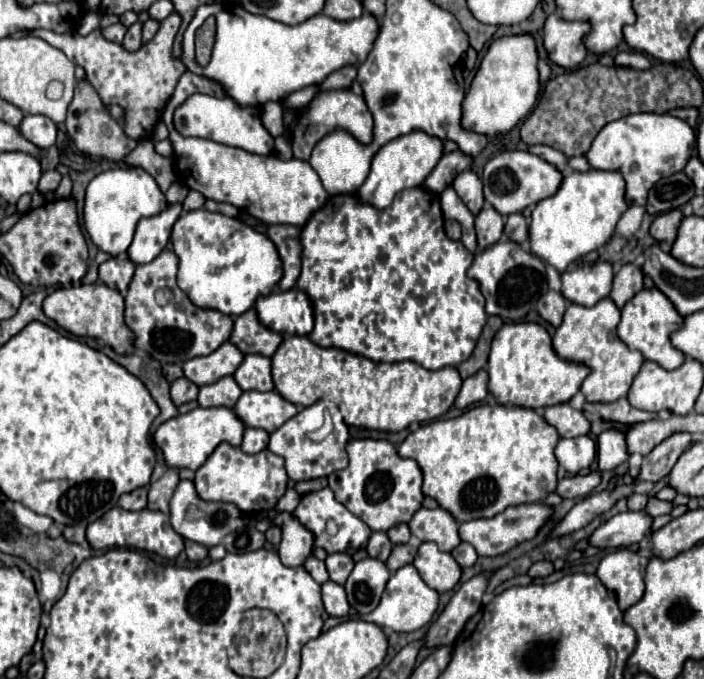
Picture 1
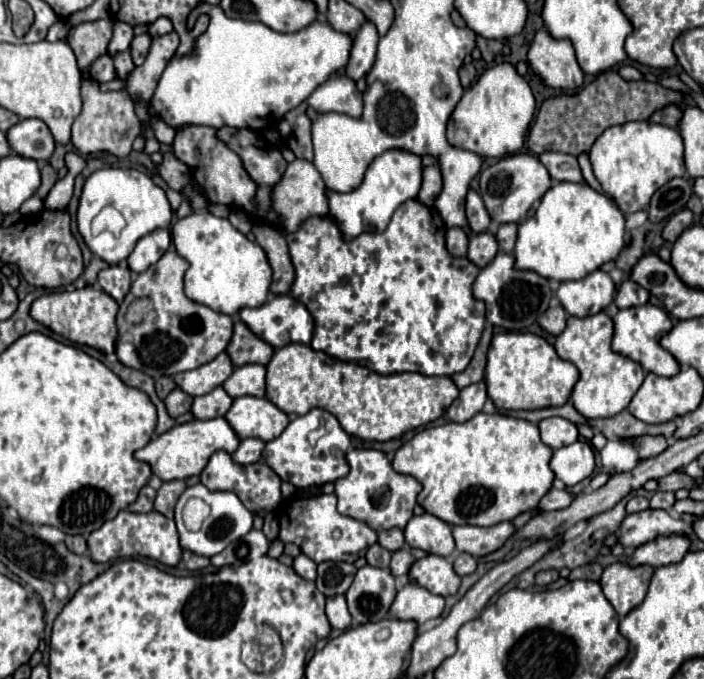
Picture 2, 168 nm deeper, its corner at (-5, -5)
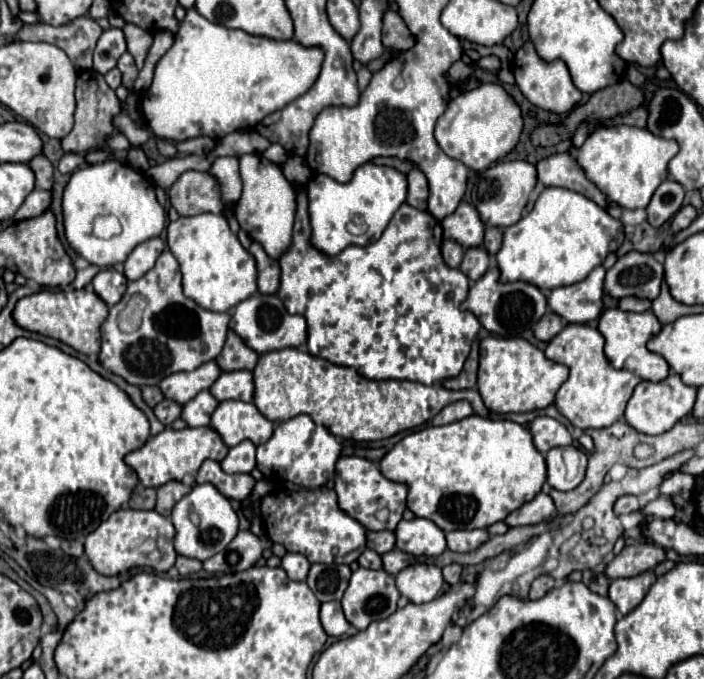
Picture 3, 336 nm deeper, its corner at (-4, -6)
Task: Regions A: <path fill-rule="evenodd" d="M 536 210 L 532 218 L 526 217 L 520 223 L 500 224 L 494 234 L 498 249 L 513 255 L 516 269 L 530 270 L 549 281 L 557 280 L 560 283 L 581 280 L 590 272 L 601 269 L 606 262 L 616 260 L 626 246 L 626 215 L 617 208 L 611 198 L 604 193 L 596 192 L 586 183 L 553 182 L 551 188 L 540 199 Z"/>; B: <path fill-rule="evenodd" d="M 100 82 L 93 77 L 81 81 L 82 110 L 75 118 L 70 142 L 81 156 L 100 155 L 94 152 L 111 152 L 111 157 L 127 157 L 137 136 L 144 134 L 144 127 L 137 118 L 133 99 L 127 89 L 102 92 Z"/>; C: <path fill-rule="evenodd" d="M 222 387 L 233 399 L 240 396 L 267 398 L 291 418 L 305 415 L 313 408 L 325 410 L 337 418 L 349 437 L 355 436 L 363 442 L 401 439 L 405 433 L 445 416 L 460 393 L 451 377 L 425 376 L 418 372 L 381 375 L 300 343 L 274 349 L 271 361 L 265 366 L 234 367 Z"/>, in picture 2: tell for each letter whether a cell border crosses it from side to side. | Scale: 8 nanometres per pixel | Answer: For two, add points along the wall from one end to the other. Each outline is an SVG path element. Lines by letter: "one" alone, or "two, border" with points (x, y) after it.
A: two, border (518, 223), (515, 243), (512, 249), (513, 254)
B: one
C: two, border (265, 366), (265, 382), (265, 397)

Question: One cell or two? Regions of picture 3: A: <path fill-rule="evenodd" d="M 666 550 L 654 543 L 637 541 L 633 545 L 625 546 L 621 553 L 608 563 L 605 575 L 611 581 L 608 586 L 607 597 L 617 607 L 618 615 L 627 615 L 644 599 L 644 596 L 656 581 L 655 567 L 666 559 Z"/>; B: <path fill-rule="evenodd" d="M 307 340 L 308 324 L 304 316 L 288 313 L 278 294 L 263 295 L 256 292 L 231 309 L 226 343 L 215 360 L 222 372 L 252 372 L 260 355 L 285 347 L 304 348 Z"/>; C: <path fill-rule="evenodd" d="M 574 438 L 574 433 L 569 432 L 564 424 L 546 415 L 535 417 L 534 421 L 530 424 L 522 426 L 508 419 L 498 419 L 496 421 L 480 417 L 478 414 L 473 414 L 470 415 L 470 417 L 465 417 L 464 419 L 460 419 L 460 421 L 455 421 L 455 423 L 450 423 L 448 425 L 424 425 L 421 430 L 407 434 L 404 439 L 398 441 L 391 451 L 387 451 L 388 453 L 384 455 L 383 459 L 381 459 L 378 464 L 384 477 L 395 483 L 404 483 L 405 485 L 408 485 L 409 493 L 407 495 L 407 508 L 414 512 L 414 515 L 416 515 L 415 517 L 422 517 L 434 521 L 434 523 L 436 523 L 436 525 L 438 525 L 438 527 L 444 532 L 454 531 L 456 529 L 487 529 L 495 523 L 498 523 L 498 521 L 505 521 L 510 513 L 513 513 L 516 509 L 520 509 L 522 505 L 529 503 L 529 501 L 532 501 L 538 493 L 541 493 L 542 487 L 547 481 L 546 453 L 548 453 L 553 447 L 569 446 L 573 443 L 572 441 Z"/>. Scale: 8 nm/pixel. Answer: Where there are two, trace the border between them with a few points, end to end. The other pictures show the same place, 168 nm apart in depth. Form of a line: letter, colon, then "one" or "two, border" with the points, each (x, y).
A: two, border (653, 571), (651, 569), (645, 570), (634, 576), (613, 578), (611, 580)
B: two, border (229, 330), (233, 330), (259, 355)
C: two, border (526, 425), (533, 438), (533, 444), (545, 455)

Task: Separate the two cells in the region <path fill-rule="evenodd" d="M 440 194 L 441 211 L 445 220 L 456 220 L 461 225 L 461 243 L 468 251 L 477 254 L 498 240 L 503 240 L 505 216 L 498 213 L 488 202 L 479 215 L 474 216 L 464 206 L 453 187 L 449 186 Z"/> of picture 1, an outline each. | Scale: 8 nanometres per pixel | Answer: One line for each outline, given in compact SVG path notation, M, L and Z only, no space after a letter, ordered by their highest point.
M449 186L440 194L441 211L445 220L456 220L461 225L461 243L468 251L477 254L478 243L475 230L475 216L464 206L453 187Z
M488 202L482 207L479 215L475 216L478 251L487 249L498 240L503 240L505 216L498 213Z

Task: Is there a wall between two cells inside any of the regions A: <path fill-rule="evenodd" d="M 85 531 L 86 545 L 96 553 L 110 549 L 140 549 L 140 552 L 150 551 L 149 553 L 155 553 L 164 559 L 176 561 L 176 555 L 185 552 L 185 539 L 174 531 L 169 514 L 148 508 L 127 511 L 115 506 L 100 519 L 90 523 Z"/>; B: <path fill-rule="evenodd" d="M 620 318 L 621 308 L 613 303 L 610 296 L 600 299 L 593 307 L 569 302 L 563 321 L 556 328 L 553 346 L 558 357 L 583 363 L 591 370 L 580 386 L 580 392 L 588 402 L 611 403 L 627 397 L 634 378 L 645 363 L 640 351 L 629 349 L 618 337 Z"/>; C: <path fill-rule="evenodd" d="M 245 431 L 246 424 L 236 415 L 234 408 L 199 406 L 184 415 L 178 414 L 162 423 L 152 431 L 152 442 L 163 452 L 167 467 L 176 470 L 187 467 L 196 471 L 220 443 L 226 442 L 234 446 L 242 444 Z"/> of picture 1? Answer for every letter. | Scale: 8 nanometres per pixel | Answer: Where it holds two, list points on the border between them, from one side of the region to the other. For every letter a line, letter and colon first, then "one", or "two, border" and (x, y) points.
A: one
B: one
C: one

